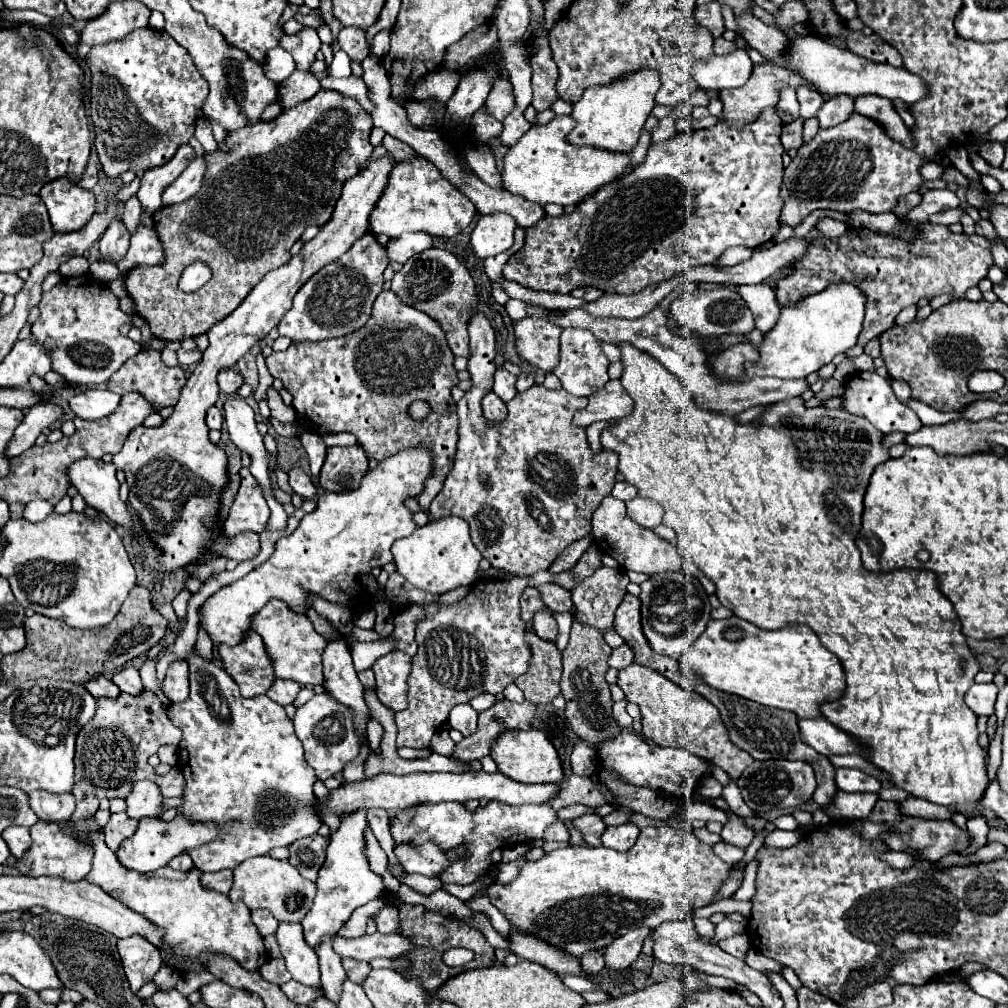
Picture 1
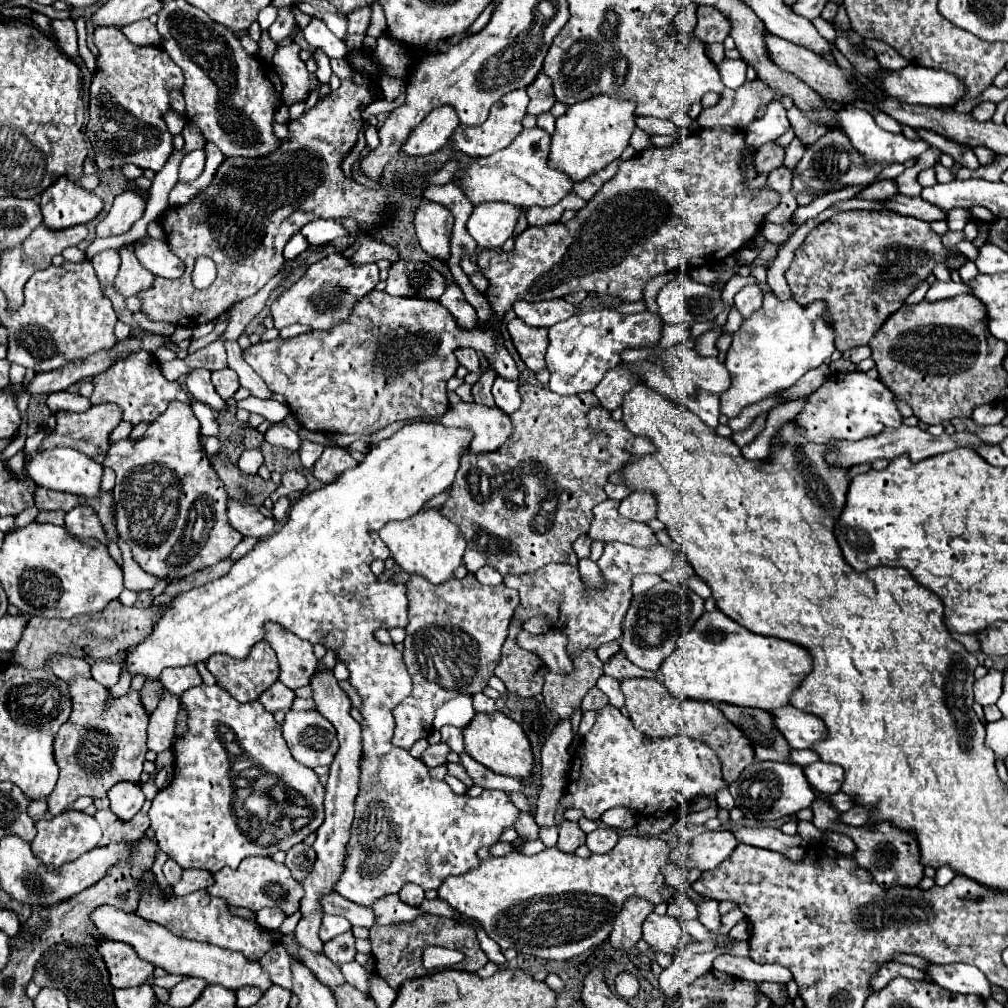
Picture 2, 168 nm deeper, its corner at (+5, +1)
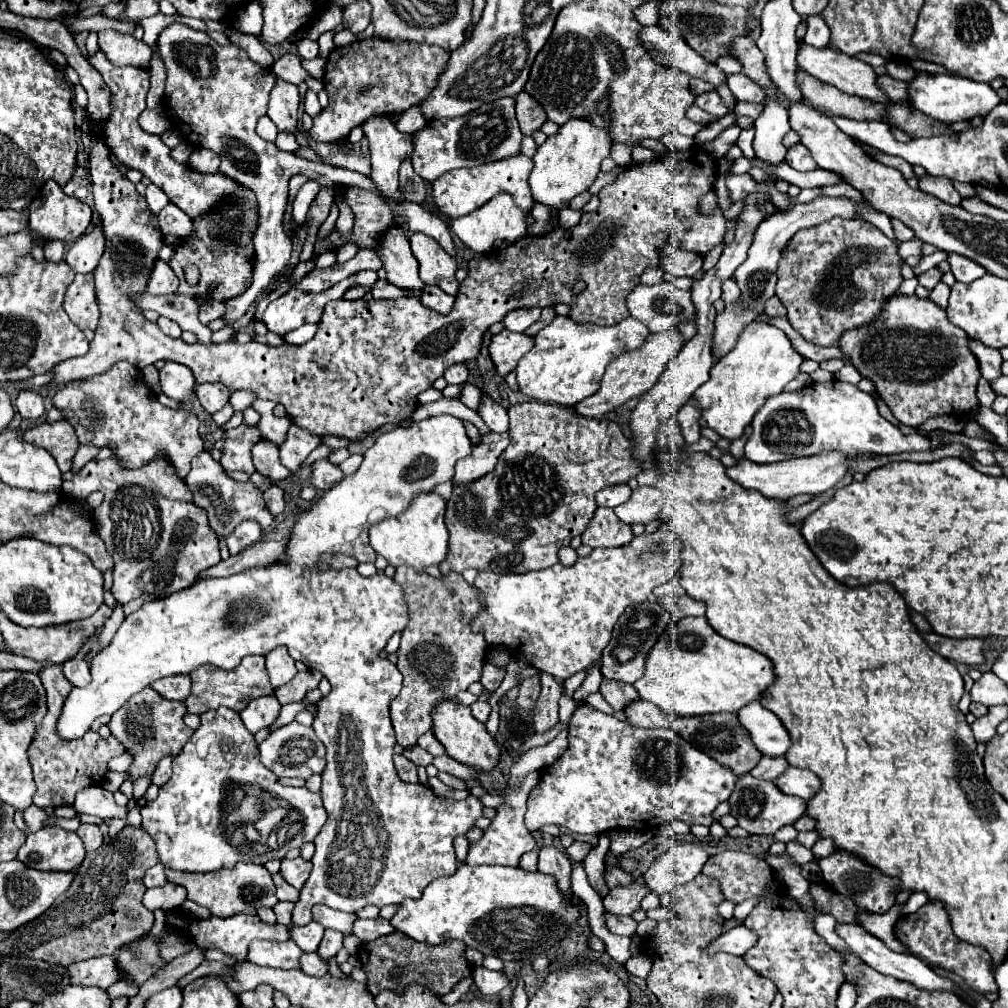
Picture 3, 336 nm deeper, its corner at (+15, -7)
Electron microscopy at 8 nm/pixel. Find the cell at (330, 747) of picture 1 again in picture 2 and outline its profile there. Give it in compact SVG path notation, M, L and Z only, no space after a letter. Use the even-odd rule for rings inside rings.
M289 710L283 722L283 738L297 762L307 768L329 766L339 750L337 730L319 710Z

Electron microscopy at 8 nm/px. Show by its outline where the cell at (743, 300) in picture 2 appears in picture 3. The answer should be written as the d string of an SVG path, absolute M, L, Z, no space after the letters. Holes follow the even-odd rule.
M725 280L723 284L721 284L721 298L725 300L725 302L735 302L737 298L739 298L739 288L737 288L737 284L733 282L733 280Z

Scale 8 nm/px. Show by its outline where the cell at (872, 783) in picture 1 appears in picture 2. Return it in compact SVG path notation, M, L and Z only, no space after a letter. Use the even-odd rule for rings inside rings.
M813 762L809 766L803 768L809 784L831 796L831 794L837 794L839 792L839 786L843 784L843 768L841 766L835 766L835 764L829 764L829 762Z

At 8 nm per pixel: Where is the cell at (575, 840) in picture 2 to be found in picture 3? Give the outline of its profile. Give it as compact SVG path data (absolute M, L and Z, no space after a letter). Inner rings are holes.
M555 846L539 850L539 872L557 878L557 888L565 898L573 896L571 892L571 864L569 858Z

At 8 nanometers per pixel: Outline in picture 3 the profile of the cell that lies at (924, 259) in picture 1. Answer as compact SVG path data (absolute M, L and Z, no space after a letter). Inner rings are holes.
M831 218L813 228L799 230L791 240L787 252L781 256L777 270L777 290L775 296L787 308L789 324L807 340L817 346L837 346L839 336L845 330L857 328L879 316L885 300L897 294L903 276L899 272L901 258L897 254L897 242L889 240L873 224L855 218Z

